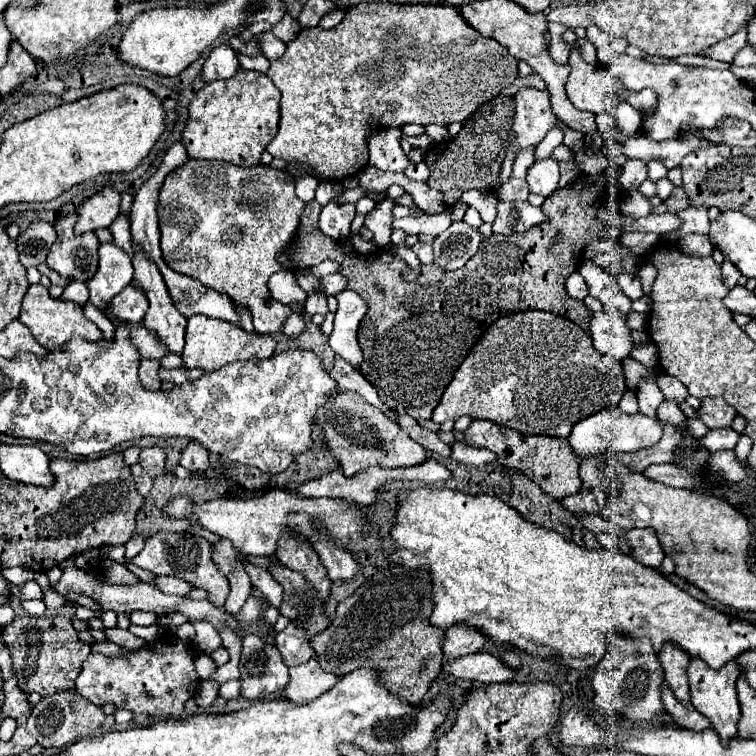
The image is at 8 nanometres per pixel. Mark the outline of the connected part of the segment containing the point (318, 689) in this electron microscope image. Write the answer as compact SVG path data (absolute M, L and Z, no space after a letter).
M307 660L301 666L289 668L289 684L283 690L283 698L293 704L309 704L323 692L335 686L335 676L321 670L317 660Z

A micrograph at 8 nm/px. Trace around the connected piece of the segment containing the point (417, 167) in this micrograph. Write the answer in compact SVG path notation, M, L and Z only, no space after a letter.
M419 162L419 164L411 164L411 168L405 170L405 176L409 180L415 180L415 182L427 182L429 178L429 168L425 162Z

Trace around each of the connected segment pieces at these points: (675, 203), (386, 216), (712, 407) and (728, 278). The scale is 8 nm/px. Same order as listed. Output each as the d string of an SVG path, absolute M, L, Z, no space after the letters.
M679 186L679 188L673 188L673 192L671 192L671 196L667 198L665 204L669 206L669 212L677 214L677 212L681 212L689 206L689 200L687 200L687 194L683 192L683 188Z
M389 198L377 202L375 210L367 214L365 218L365 226L373 232L373 242L377 246L387 246L391 244L391 222L393 222L393 208L397 204Z
M723 398L701 400L697 418L707 428L727 428L727 426L731 426L731 422L735 418L735 408L731 408L731 404L727 404Z
M727 260L723 262L723 270L725 270L725 278L723 278L725 286L727 288L735 288L737 286L737 280L741 278L741 272L737 268L733 268L733 264L727 262Z

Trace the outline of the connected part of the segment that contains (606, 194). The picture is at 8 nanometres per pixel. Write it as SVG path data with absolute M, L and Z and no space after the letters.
M605 174L581 176L543 202L543 210L549 216L545 224L525 234L493 234L483 238L479 252L455 272L423 264L421 276L415 282L407 282L401 276L407 264L387 250L347 256L339 242L317 228L321 204L311 200L305 202L291 252L285 252L279 260L283 260L283 268L293 272L313 268L323 260L341 264L339 274L347 278L347 290L357 292L367 302L367 314L359 324L359 344L363 350L361 374L377 388L379 398L389 408L421 422L431 418L455 370L487 330L489 322L501 316L501 312L547 310L573 320L589 332L593 312L581 300L567 296L565 280L579 268L583 248L595 238L607 236L603 232L597 234L603 226L597 212L605 204L617 206L619 196L621 190L611 186Z

